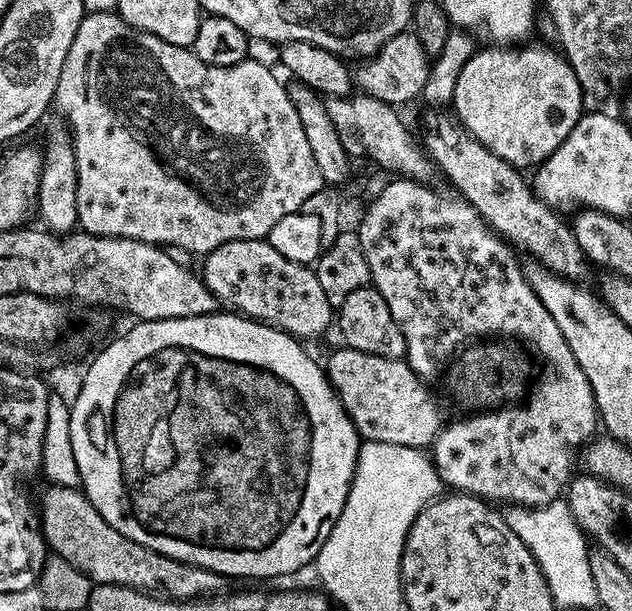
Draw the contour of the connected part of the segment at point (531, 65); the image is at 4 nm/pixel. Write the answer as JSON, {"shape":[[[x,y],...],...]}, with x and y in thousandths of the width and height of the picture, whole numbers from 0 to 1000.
{"shape":[[[778,72],[774,82],[755,80],[744,98],[737,98],[731,118],[725,118],[725,137],[718,137],[718,157],[712,169],[736,213],[775,242],[782,255],[794,255],[794,262],[818,275],[847,275],[862,265],[883,236],[902,223],[908,203],[915,203],[927,180],[924,146],[915,137],[915,124],[908,124],[908,111],[902,111],[891,87],[867,75],[835,74],[842,72]]]}

